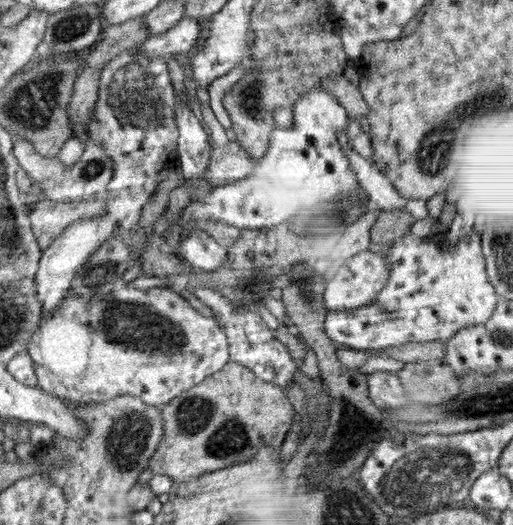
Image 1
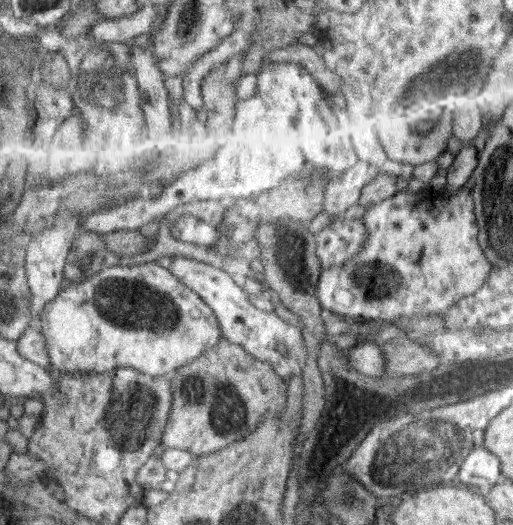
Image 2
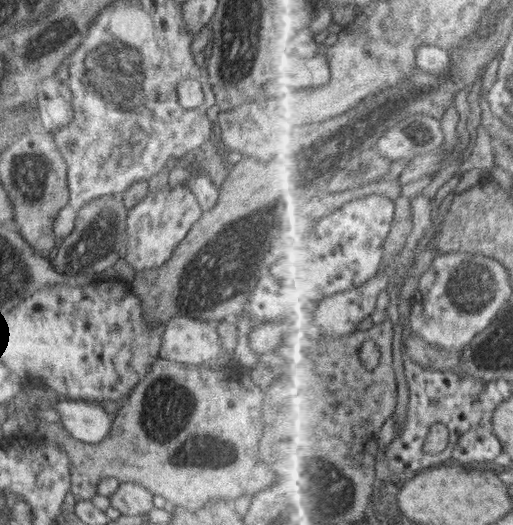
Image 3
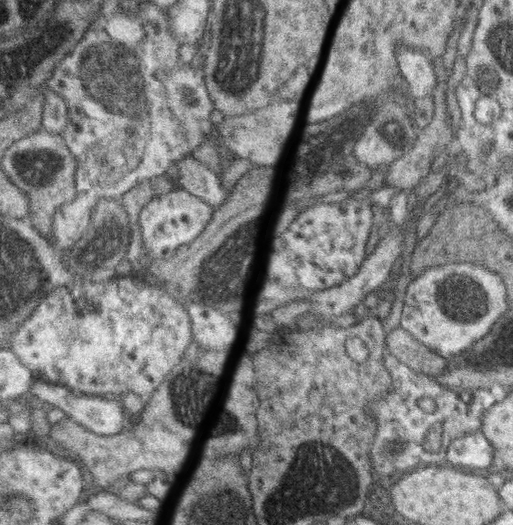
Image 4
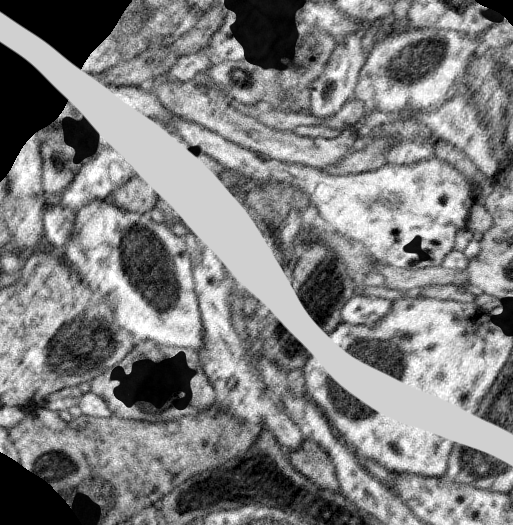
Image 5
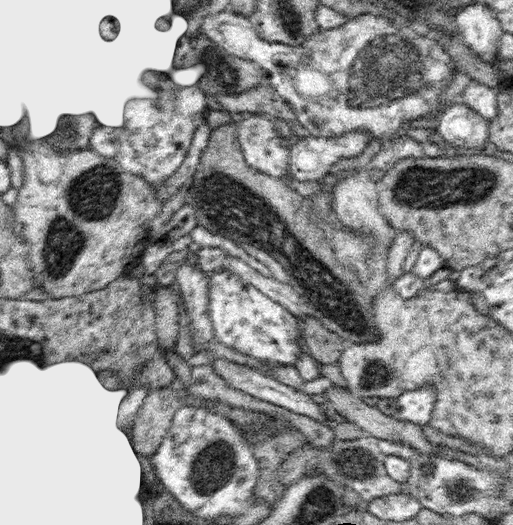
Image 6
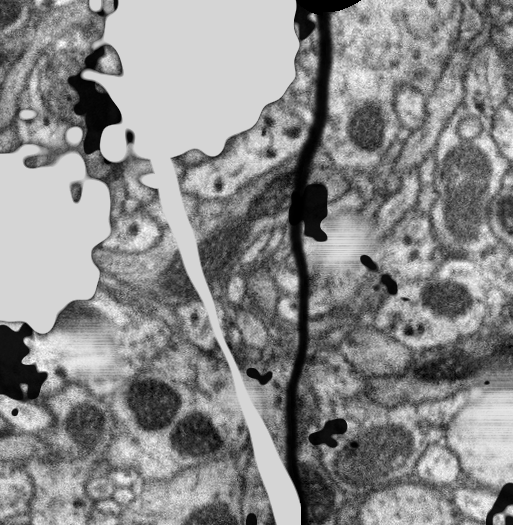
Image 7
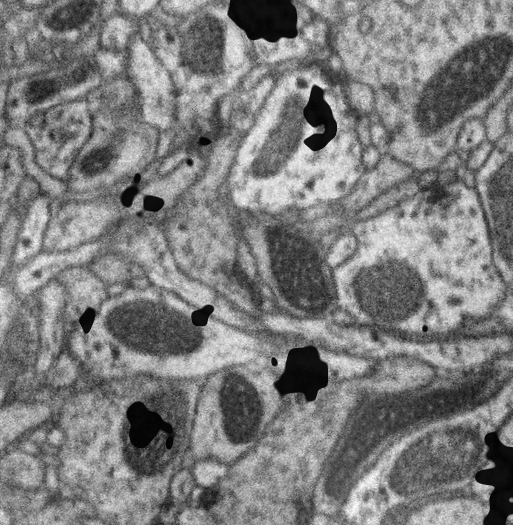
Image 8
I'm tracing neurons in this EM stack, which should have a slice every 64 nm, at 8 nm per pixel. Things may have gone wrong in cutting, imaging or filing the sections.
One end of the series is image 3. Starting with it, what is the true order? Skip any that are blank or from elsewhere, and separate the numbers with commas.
3, 4, 6, 7, 1, 2, 5, 8

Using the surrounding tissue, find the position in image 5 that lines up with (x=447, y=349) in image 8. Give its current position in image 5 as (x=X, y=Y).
(x=355, y=476)

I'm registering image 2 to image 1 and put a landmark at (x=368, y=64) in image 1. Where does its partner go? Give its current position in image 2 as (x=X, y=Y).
(x=332, y=36)

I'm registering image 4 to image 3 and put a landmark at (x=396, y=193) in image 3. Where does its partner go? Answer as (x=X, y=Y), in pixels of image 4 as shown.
(x=377, y=199)

